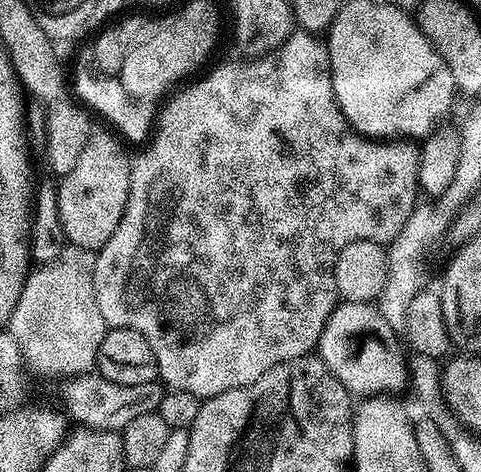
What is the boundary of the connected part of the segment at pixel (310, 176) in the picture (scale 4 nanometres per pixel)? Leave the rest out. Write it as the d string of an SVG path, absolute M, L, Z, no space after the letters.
M295 30L283 44L279 44L278 47L268 51L270 53L263 60L254 60L251 64L222 64L219 68L212 69L203 80L195 79L193 81L195 84L191 88L183 87L181 89L183 92L179 96L171 95L165 101L165 103L167 102L166 109L163 110L162 116L160 112L156 120L156 135L141 149L143 152L139 154L138 160L136 156L136 159L133 161L130 170L130 193L128 194L128 202L124 210L124 218L120 218L120 226L116 226L116 234L112 234L112 238L108 238L108 242L103 248L97 249L94 258L96 306L100 306L100 314L104 314L104 322L107 329L127 328L128 330L136 330L136 334L144 334L144 338L148 338L148 346L152 346L152 354L156 354L161 383L167 389L184 390L188 394L199 398L224 394L224 390L236 390L237 388L254 384L264 373L272 370L272 366L283 364L292 358L300 358L301 356L313 353L317 349L318 339L328 322L328 318L340 303L340 297L336 290L336 274L334 273L336 258L340 254L340 250L344 250L344 246L352 246L352 242L360 242L361 240L389 246L396 238L396 234L400 234L400 230L404 230L404 222L408 222L408 218L414 213L416 201L409 196L409 192L417 193L419 191L419 149L417 147L413 148L410 145L413 143L410 142L373 142L359 136L351 128L334 97L332 74L330 73L329 47L325 43L320 44L317 40L319 39L313 33L305 30Z

